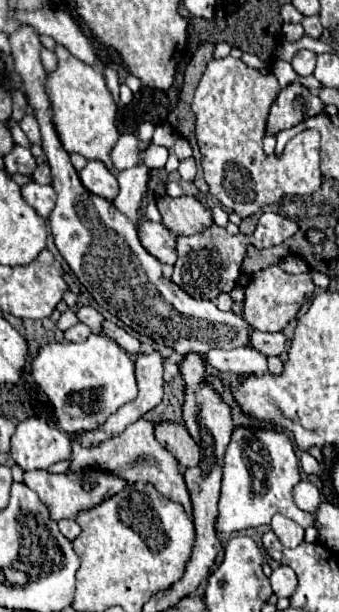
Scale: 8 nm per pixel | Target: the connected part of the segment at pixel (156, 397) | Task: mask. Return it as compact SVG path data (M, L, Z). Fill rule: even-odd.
M153 350L151 354L139 354L135 360L135 374L137 374L137 388L139 394L133 402L125 404L119 408L107 422L95 430L95 432L85 432L79 436L83 446L91 444L101 444L103 440L121 434L127 424L133 424L139 420L145 412L155 408L163 400L163 356Z

